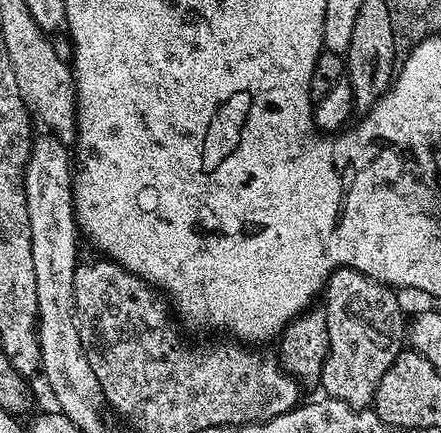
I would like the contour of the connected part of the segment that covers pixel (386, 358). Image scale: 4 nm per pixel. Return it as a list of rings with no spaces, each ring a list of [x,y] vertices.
[[[338,269],[324,290],[324,308],[328,323],[328,359],[324,363],[320,389],[327,398],[343,401],[353,409],[365,409],[373,406],[376,387],[380,387],[380,379],[384,379],[384,371],[392,367],[392,363],[404,352],[403,343],[408,337],[408,321],[402,318],[402,305],[398,302],[399,294],[391,286],[374,281],[355,269]]]

